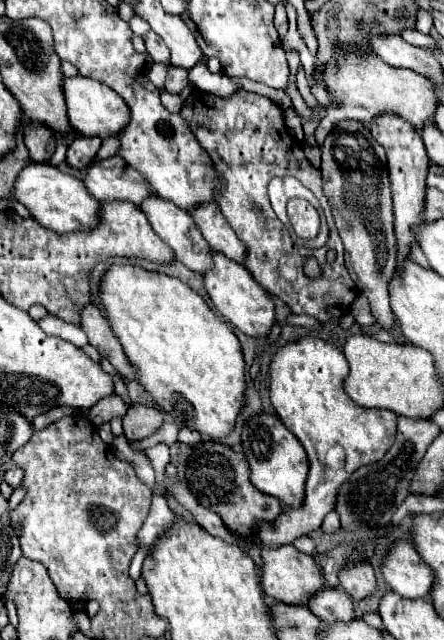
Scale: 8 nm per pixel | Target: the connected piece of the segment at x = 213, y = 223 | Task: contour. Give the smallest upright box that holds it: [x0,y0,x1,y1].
[190,204,246,264]

